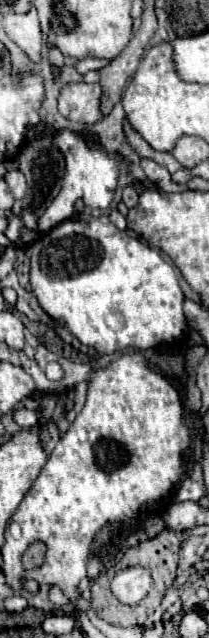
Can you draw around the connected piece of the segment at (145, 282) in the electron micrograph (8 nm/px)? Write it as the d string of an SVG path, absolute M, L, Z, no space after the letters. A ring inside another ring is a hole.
M107 216L91 222L67 220L51 228L43 238L31 244L29 284L39 306L61 326L65 326L81 344L101 354L123 350L147 350L163 342L181 338L187 322L183 314L183 292L179 288L180 272L157 250L139 238L121 232Z

